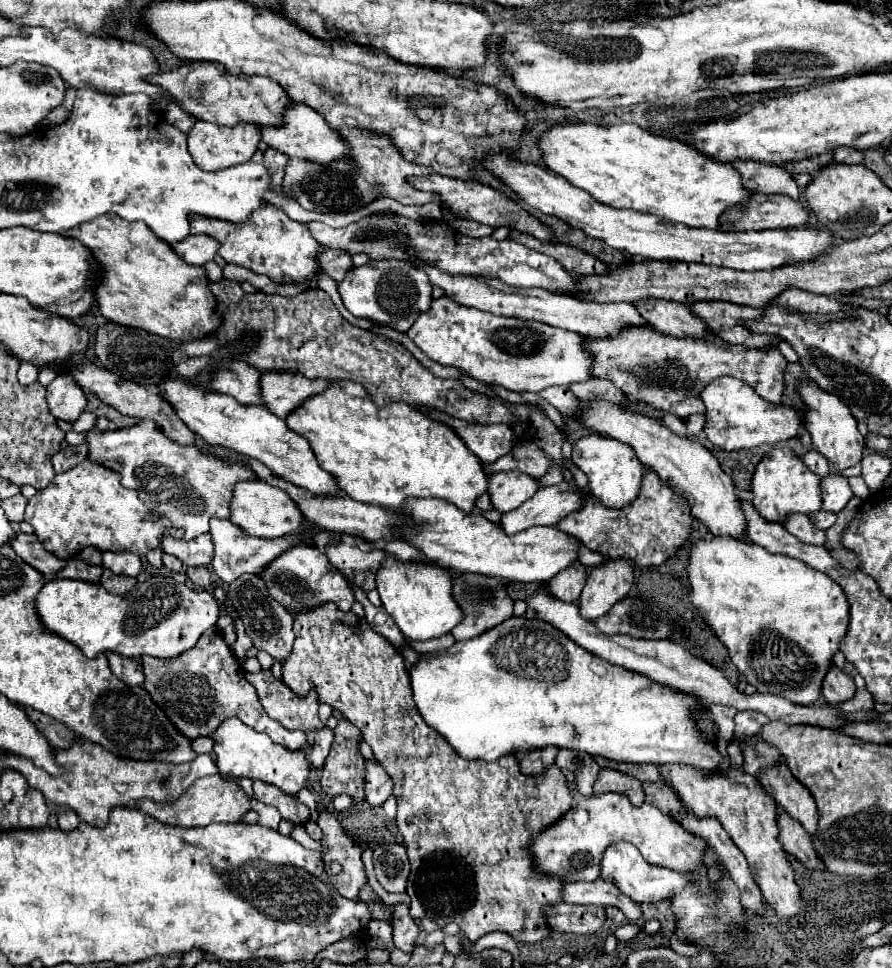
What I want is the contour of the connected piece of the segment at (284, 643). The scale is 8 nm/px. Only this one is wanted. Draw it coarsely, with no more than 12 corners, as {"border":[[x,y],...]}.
{"border":[[254,574],[228,586],[254,648],[284,662],[294,616]]}

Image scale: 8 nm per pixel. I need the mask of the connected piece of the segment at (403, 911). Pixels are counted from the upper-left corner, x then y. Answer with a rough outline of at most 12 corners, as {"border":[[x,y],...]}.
{"border":[[408,904],[394,906],[394,944],[404,952],[414,950],[420,934],[408,914]]}

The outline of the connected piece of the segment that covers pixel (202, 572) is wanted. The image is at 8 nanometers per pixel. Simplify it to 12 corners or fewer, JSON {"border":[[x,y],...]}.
{"border":[[186,568],[188,580],[208,588],[212,576],[208,568]]}

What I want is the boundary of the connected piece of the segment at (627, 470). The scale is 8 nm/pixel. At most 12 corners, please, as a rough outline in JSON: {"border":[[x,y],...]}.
{"border":[[596,434],[572,444],[590,492],[608,508],[638,496],[646,468],[630,446]]}

